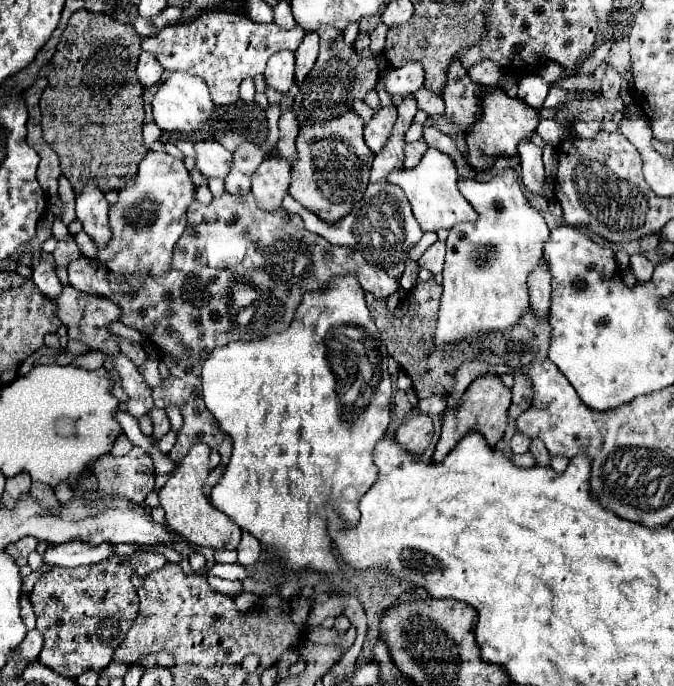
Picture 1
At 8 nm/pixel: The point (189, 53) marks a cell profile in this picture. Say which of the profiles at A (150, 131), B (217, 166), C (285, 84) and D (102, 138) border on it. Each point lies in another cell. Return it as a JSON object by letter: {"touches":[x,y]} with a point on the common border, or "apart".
{"A":"apart","B":"apart","C":{"touches":[273,54]},"D":{"touches":[156,33]}}

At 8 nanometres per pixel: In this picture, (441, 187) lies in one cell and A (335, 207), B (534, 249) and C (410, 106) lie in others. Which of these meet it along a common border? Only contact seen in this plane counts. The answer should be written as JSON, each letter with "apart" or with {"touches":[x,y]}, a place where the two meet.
{"A":"apart","B":{"touches":[468,202]},"C":{"touches":[406,197]}}

